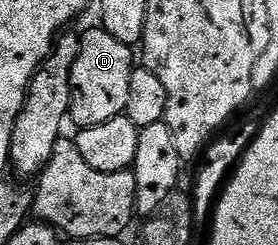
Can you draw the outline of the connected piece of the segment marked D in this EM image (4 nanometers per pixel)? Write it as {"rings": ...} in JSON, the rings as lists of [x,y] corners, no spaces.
{"rings":[[[101,27],[83,32],[81,39],[80,55],[76,55],[76,63],[72,63],[69,120],[75,121],[78,129],[87,129],[125,114],[128,83],[136,68],[136,53],[131,46],[120,43],[120,39],[112,39],[112,35]]]}

